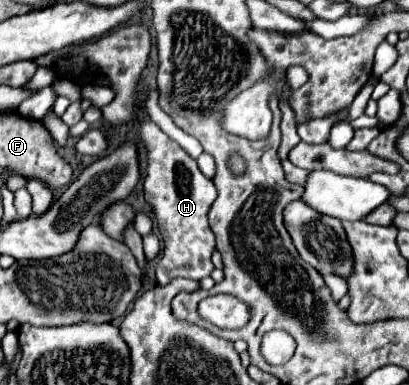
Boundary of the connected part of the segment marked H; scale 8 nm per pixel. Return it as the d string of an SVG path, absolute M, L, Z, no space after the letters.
M142 124L138 138L148 154L144 200L150 204L164 240L164 252L156 266L156 282L162 286L174 278L200 280L204 276L210 276L210 272L214 270L210 258L216 250L214 232L208 226L208 210L218 196L214 182L208 180L200 172L196 160L190 158L156 124Z

